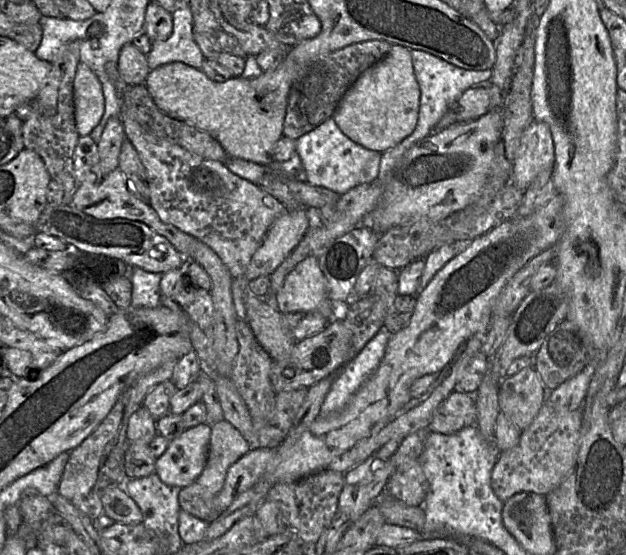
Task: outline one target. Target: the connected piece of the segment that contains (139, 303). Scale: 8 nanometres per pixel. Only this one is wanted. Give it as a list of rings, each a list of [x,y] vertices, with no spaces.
[[[131,268],[128,273],[132,285],[131,306],[136,308],[155,308],[160,305],[160,281],[162,273]]]

